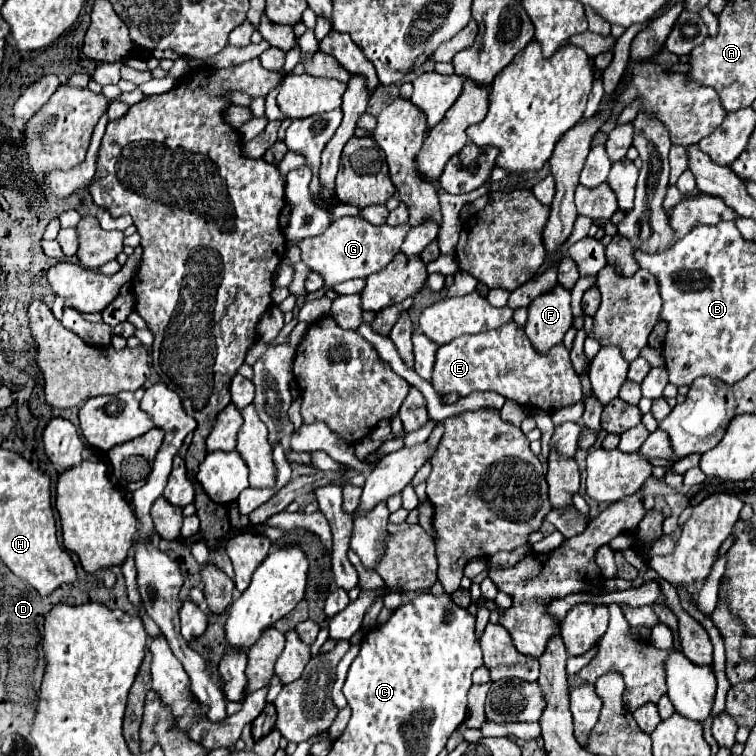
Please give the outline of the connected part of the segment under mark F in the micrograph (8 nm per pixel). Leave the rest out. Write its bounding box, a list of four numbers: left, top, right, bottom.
[525,285,573,353]

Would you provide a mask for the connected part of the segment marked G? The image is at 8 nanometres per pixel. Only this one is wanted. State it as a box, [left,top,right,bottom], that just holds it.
[299,217,409,287]

